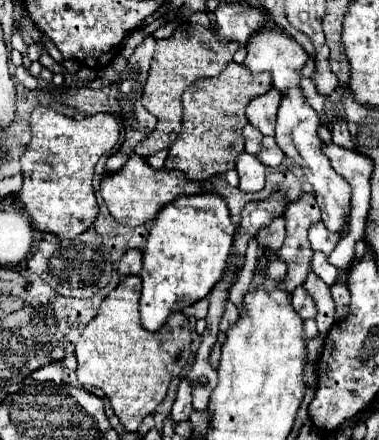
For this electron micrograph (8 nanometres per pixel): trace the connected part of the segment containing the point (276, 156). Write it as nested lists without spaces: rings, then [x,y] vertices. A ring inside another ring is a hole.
[[[264,137],[262,139],[262,149],[258,153],[258,159],[266,165],[266,167],[278,167],[284,159],[284,153],[280,153],[274,137]]]

